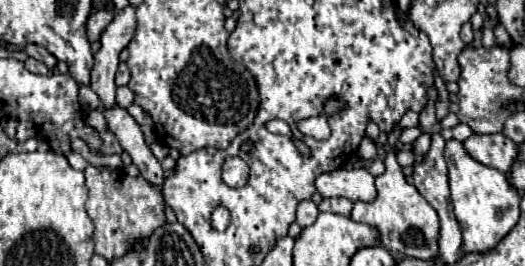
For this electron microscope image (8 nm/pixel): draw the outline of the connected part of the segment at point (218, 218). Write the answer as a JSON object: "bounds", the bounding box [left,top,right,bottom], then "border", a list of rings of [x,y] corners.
{"bounds":[211,207,229,231],"border":[[[217,207],[213,213],[211,213],[211,225],[213,229],[217,231],[225,231],[227,225],[229,225],[229,211],[225,207]]]}

